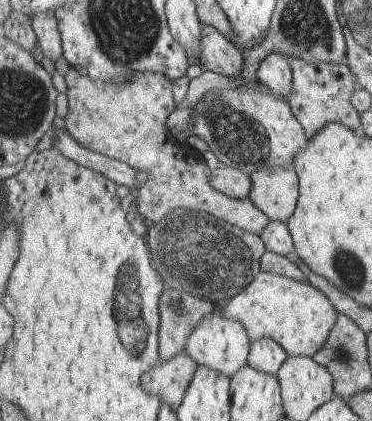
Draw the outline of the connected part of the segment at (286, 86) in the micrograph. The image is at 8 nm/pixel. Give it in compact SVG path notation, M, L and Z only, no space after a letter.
M274 53L268 56L257 71L258 81L278 94L288 95L294 85L290 58Z

